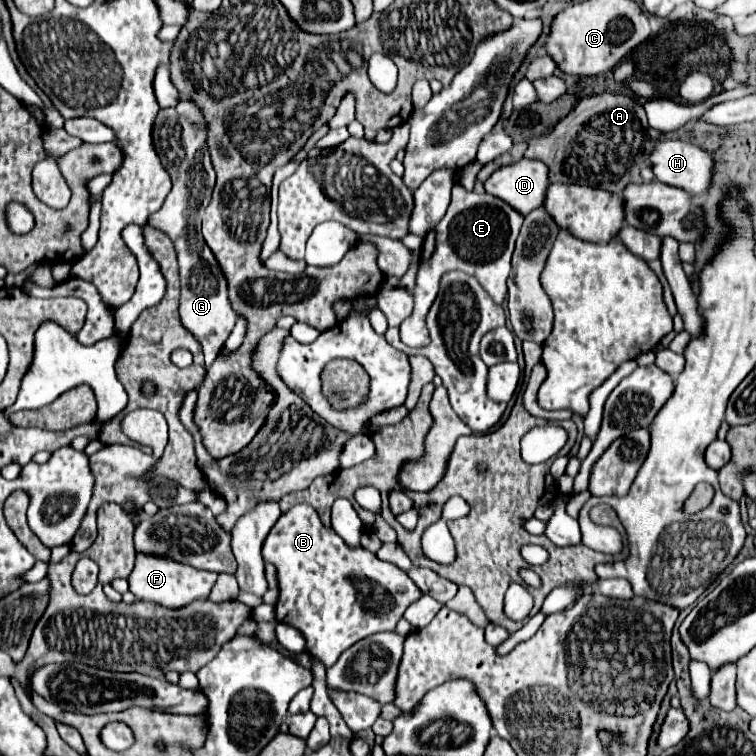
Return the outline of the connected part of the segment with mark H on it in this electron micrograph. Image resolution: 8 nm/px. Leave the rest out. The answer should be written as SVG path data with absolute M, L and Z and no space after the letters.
M663 139L661 143L657 143L655 151L649 157L649 163L653 167L653 173L655 173L657 181L681 187L689 193L707 193L707 189L711 185L711 179L713 179L713 169L715 169L713 153L709 153L707 149L703 149L695 143L669 141L669 139Z

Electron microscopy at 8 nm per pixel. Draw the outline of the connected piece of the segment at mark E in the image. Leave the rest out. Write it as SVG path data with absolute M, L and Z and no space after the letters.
M459 183L453 187L453 199L451 199L451 205L449 205L445 217L437 223L437 227L433 231L429 231L425 235L425 241L423 241L421 265L419 265L417 281L415 281L415 307L413 307L411 317L407 317L400 326L400 338L405 345L421 348L430 343L431 339L426 326L427 311L431 309L431 303L437 297L439 279L447 271L463 271L463 273L473 275L483 285L483 289L493 297L495 303L503 303L503 299L507 295L505 281L507 281L509 269L511 269L511 253L513 253L513 247L515 247L515 239L519 235L521 223L523 223L523 217L511 205L507 205L505 201L501 201L501 199L489 195L489 193L479 195L479 193L473 193L473 191L465 191Z

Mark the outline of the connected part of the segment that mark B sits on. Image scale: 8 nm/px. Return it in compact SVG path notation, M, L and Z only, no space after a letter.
M295 505L289 513L279 517L265 539L263 559L273 563L279 575L279 603L275 607L277 621L299 629L307 641L305 651L319 659L325 667L331 667L339 655L359 639L381 631L393 631L405 609L423 595L409 575L399 567L377 559L367 549L347 547L333 529L327 529L319 521L317 511L313 511L309 505Z

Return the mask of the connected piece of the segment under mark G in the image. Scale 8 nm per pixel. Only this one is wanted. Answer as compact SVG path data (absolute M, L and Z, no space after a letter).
M183 97L177 107L161 109L153 127L153 143L165 169L171 175L173 189L167 195L163 207L151 215L149 225L167 233L175 243L181 269L179 315L185 329L189 329L203 345L205 365L209 367L221 353L227 335L233 331L237 313L229 303L227 279L201 235L201 217L211 201L211 193L215 187L215 171L209 157L207 121L203 117L203 111L199 111L199 107L195 107L195 103L191 103L191 99L187 97Z

